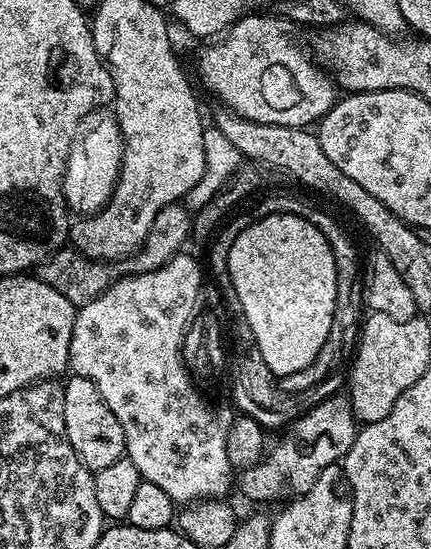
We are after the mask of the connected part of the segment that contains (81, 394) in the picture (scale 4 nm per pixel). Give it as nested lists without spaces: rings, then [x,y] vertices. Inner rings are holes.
[[[70,376],[70,379],[65,379],[62,391],[64,392],[64,428],[66,435],[76,452],[76,456],[82,458],[83,464],[93,472],[100,468],[108,468],[108,464],[112,464],[117,458],[123,457],[126,453],[124,428],[120,428],[120,420],[116,420],[116,416],[112,416],[108,404],[104,404],[100,392],[96,392],[96,384],[92,384],[92,380],[87,378]]]

